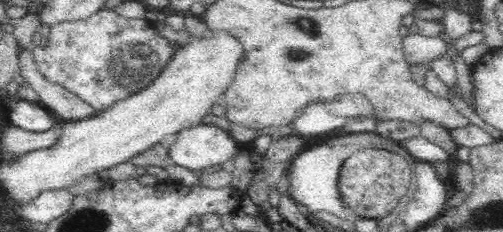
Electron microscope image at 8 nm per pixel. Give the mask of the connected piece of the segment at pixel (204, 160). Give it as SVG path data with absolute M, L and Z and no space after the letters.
M199 122L178 132L179 137L169 148L169 157L181 167L186 167L196 173L201 173L206 167L222 165L225 161L235 158L243 152L243 148L227 130L213 123Z

